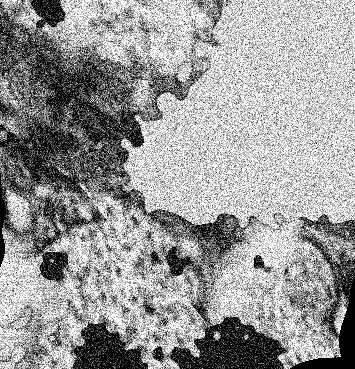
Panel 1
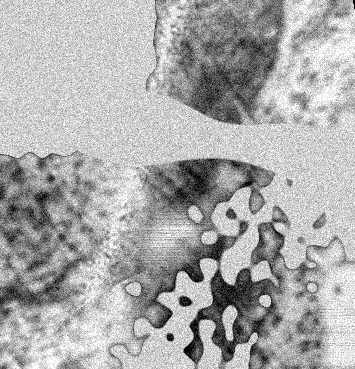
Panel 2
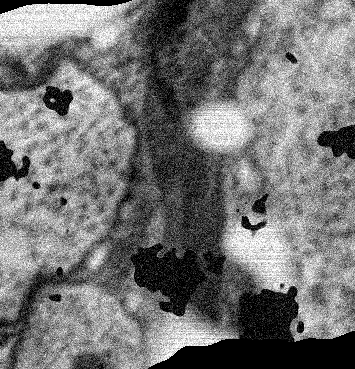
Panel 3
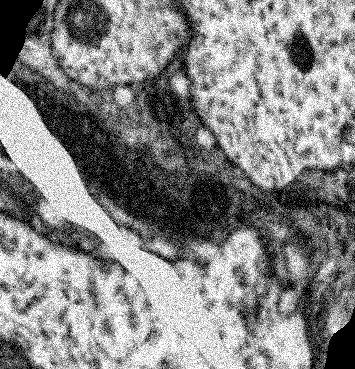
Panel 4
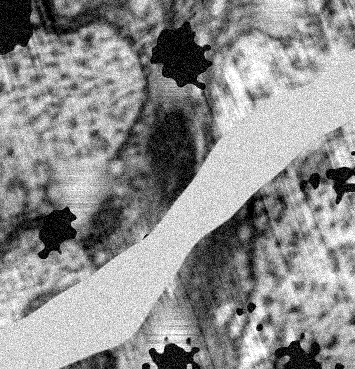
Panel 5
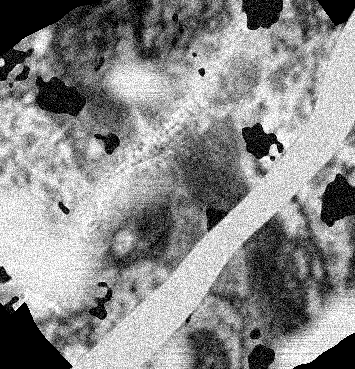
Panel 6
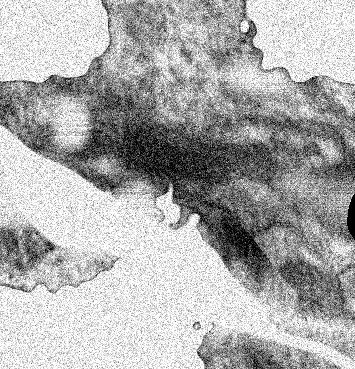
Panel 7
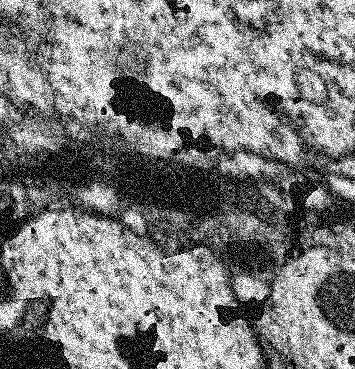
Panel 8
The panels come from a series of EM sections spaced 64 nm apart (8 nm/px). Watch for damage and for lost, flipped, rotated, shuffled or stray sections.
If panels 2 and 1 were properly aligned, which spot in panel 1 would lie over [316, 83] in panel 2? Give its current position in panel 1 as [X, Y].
[106, 16]

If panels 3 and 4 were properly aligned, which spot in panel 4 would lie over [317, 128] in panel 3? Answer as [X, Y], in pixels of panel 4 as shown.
[107, 349]

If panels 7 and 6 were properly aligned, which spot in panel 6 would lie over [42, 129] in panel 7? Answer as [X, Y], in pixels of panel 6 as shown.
[103, 80]

